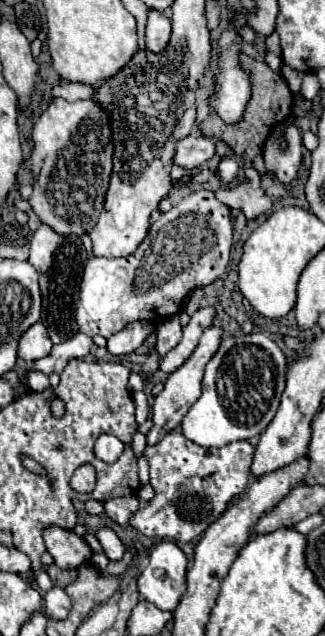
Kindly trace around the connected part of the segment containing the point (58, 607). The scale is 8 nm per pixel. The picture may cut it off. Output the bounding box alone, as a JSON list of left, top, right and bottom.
[45,586,71,620]

